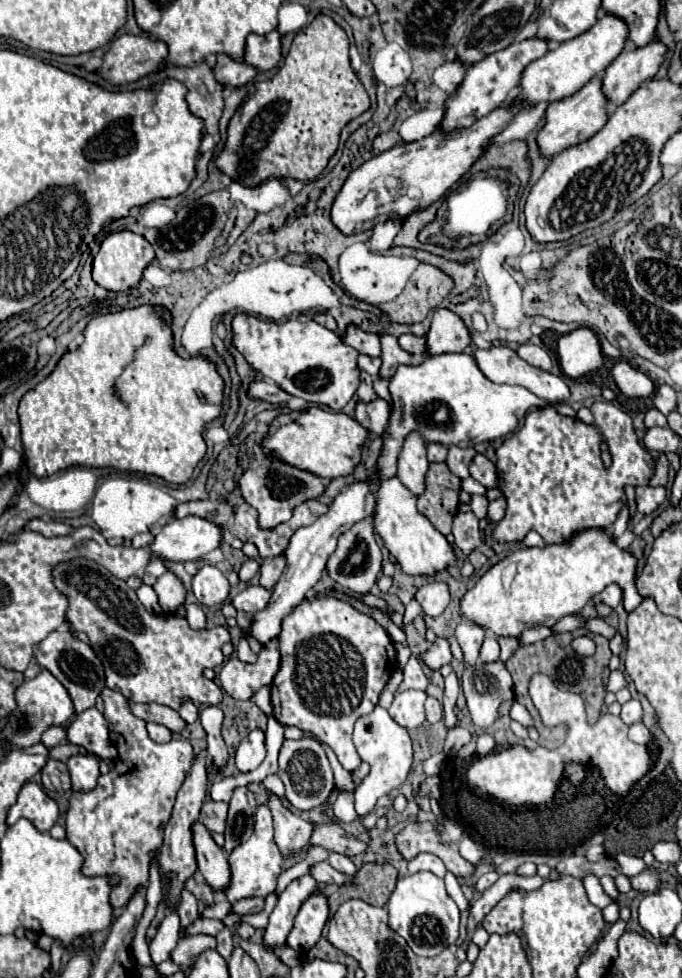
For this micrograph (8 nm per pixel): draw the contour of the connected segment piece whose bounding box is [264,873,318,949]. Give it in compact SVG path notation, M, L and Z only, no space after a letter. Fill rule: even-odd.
M310 873L292 881L284 889L284 893L278 897L278 903L270 915L270 921L268 921L268 927L264 933L264 943L268 947L272 947L272 949L284 947L284 941L294 927L294 917L298 915L300 905L316 891L318 891L318 883Z

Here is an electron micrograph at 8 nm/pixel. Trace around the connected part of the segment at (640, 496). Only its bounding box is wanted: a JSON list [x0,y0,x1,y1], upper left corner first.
[636,487,666,513]

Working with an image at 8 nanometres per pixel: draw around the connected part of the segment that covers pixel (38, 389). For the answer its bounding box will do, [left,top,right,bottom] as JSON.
[18,305,224,485]

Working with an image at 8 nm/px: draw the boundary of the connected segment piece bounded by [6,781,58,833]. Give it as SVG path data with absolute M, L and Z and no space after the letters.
M28 781L20 793L16 803L8 809L6 825L14 825L18 819L28 819L38 831L48 833L58 819L58 805L42 791L40 785Z

